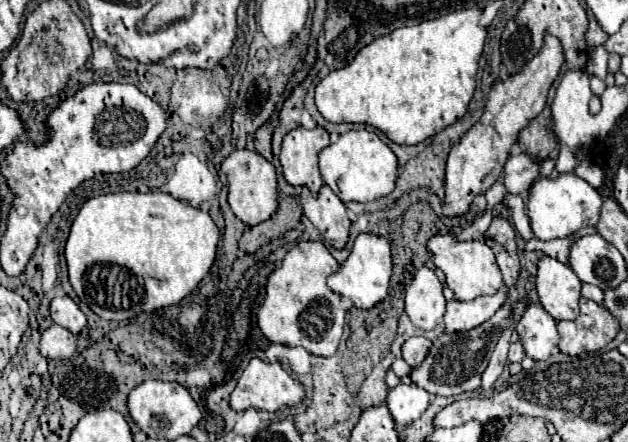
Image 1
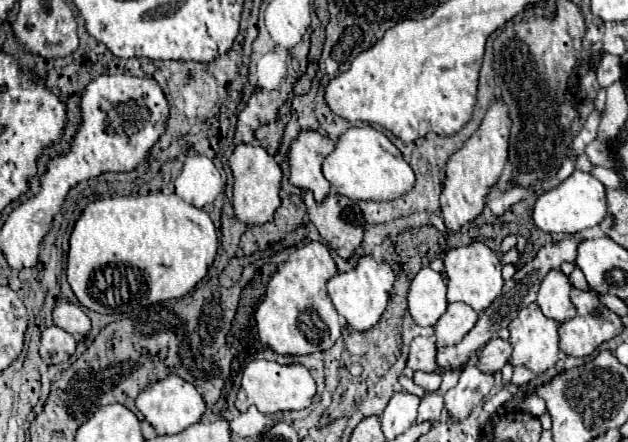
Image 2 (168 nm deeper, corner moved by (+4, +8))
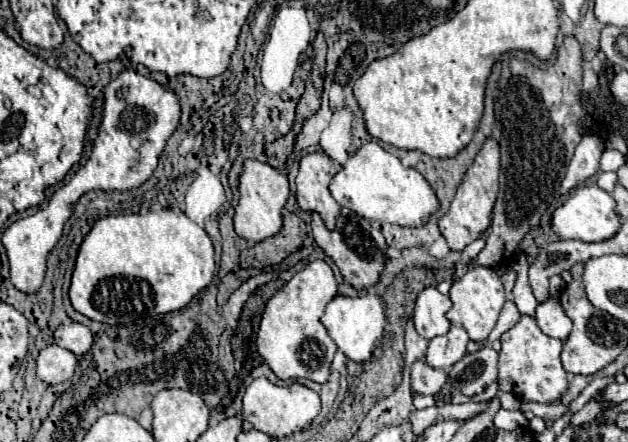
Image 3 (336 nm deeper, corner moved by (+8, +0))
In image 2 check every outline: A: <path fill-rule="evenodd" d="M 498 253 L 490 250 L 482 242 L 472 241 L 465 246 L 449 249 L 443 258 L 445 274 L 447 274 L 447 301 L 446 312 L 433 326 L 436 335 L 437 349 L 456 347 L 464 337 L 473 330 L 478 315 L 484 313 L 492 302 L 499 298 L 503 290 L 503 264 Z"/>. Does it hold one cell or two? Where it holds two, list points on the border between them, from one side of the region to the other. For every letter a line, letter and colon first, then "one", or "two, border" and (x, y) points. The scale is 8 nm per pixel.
A: two, border (449, 303), (454, 301), (466, 303), (477, 315)

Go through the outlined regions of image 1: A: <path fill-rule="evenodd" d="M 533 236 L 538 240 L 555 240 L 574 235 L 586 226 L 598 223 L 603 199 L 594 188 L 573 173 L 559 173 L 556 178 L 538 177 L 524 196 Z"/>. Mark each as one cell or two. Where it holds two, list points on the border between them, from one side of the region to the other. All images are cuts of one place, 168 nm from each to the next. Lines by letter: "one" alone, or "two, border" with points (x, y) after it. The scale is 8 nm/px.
A: one

